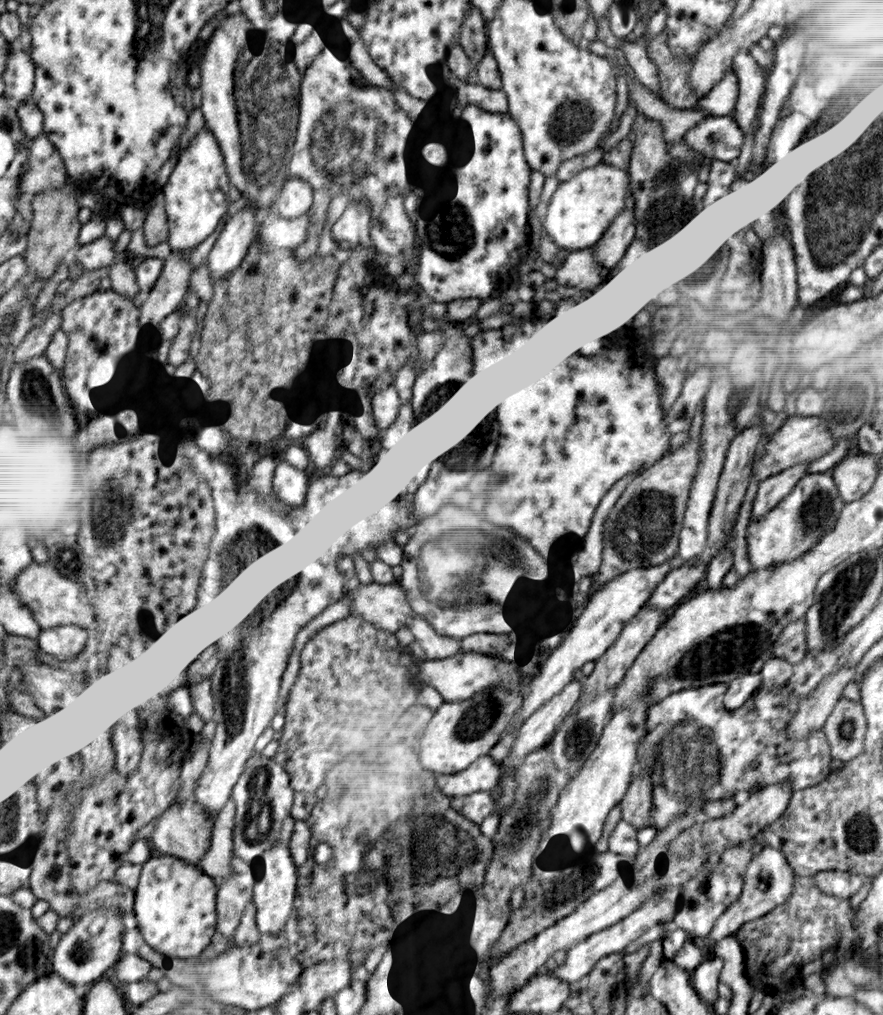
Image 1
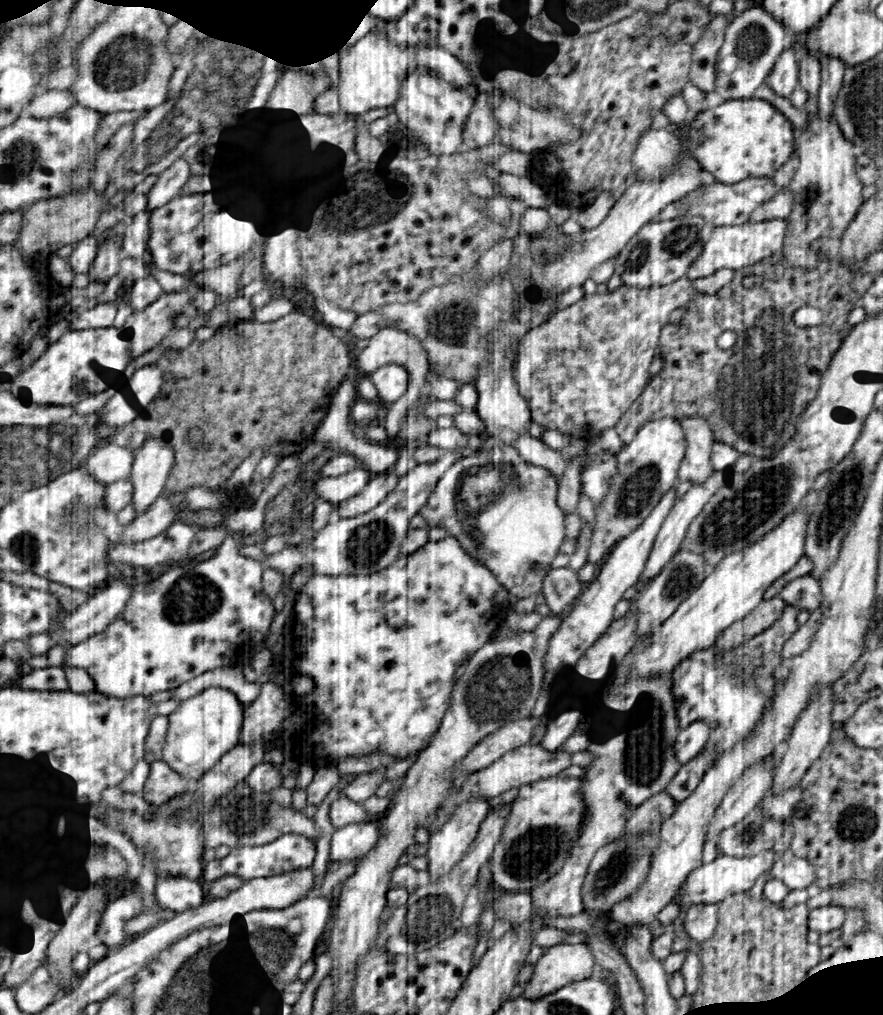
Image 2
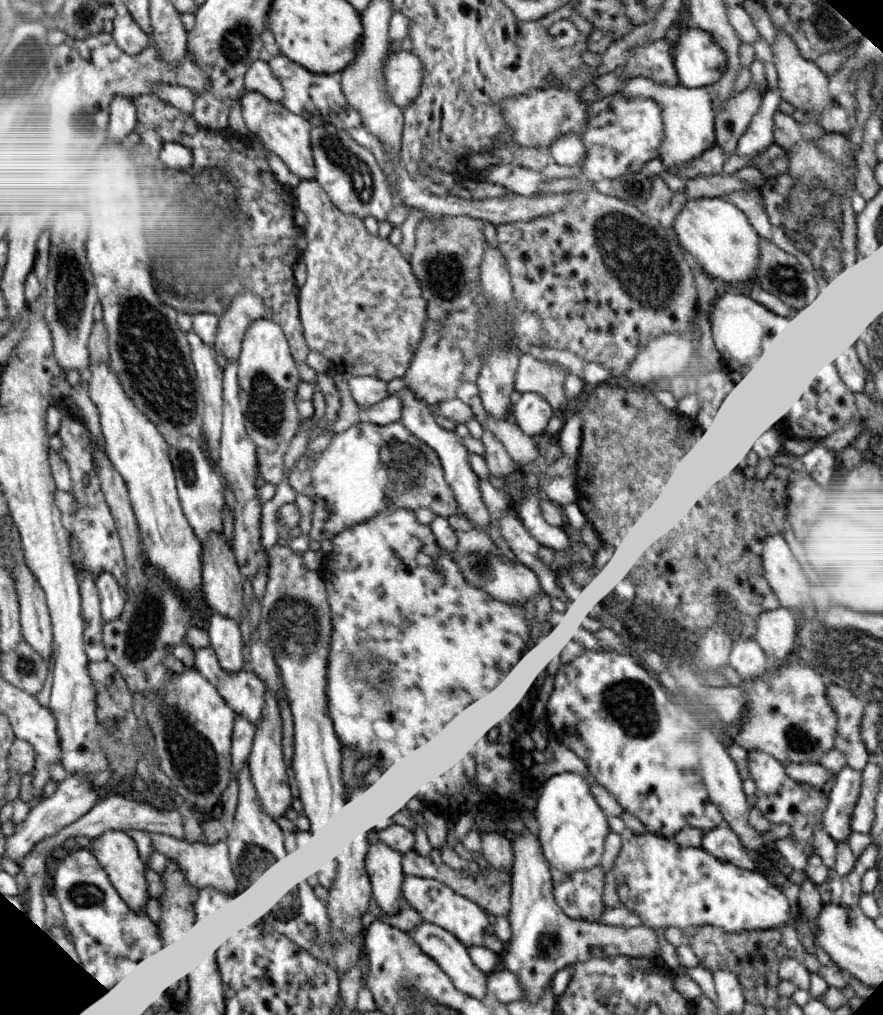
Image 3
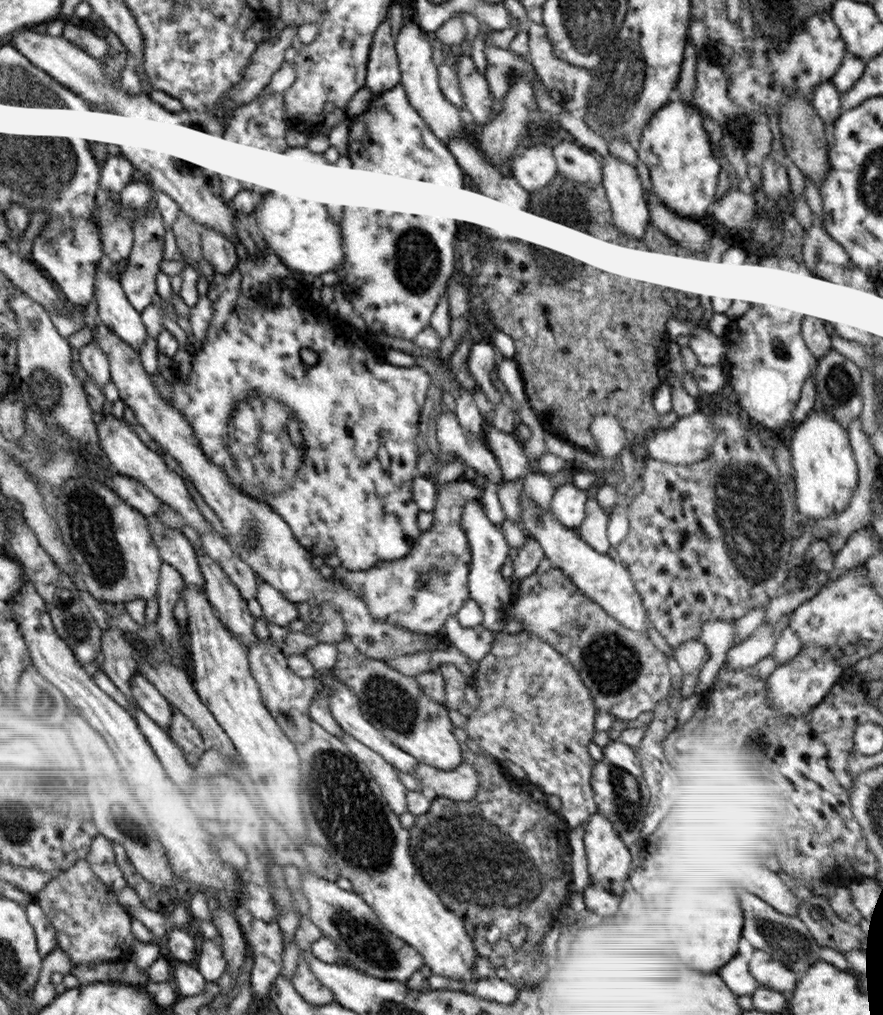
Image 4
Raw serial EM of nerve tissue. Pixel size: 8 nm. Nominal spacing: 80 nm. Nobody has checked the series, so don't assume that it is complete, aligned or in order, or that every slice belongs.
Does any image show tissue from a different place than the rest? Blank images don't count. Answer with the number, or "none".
none

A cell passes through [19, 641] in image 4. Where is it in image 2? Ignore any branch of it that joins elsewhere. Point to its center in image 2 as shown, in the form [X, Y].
[709, 882]

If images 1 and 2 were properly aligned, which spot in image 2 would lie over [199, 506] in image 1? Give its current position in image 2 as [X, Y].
[389, 282]

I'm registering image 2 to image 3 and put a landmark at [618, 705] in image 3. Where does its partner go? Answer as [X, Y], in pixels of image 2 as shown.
[203, 603]

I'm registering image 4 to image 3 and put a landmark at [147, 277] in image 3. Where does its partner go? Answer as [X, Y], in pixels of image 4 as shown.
[410, 875]

